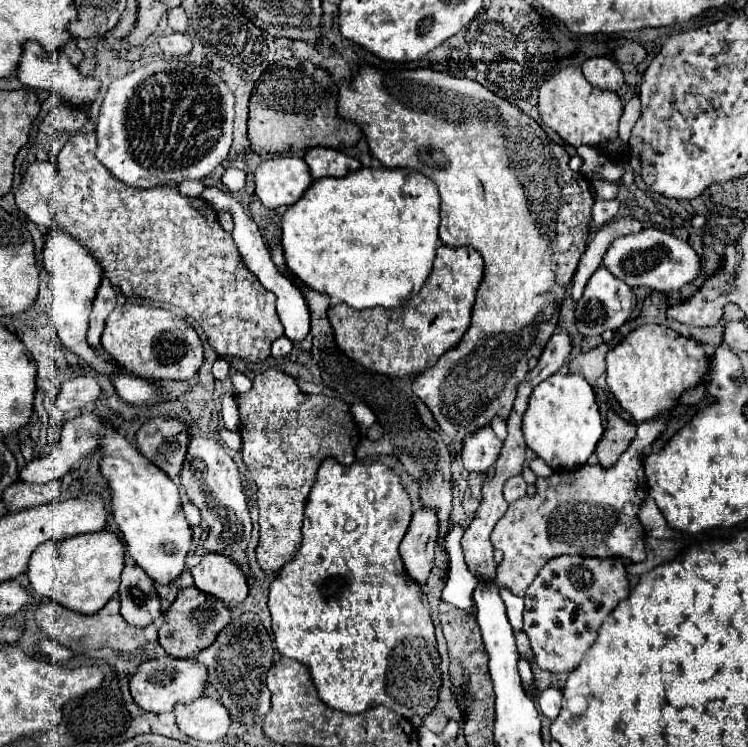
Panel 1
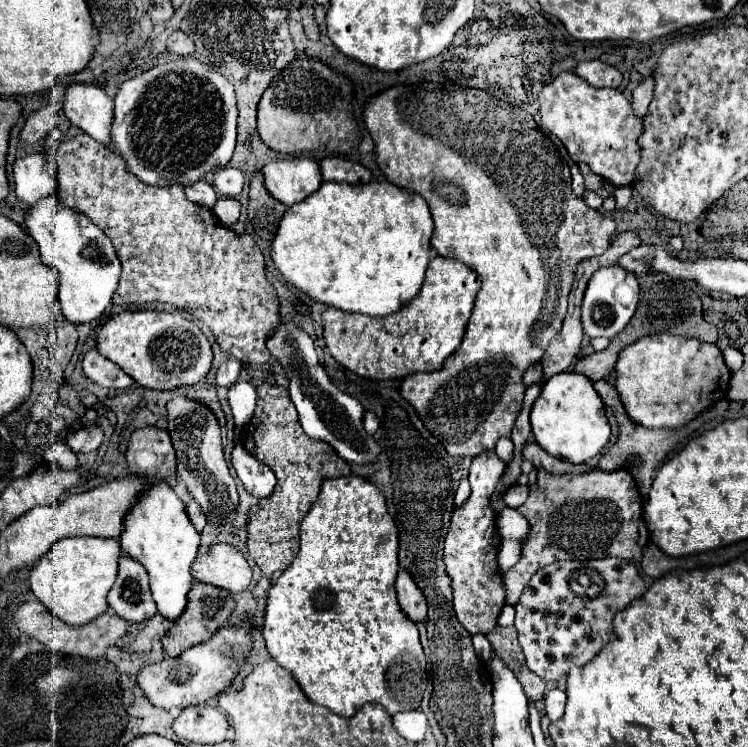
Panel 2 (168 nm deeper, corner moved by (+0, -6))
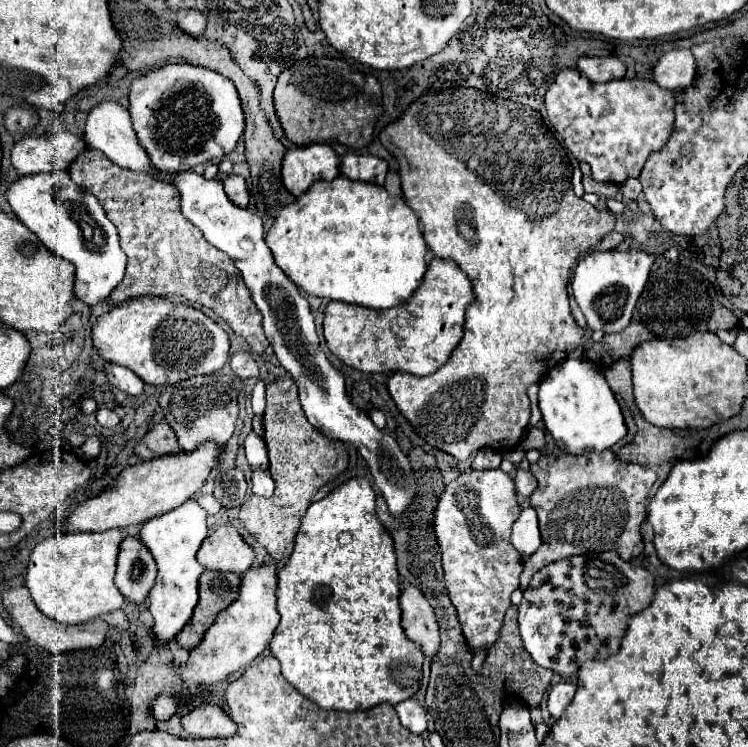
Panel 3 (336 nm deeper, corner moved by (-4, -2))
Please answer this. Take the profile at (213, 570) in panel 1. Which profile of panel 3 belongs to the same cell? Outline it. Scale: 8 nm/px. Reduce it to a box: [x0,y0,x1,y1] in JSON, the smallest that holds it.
[198,524,256,572]

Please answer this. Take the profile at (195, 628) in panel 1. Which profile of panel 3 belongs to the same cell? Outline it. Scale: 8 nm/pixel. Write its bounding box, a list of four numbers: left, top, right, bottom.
[178,570,240,648]

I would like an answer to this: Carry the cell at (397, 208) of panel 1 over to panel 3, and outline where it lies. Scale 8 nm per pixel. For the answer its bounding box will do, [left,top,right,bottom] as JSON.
[266,176,428,310]

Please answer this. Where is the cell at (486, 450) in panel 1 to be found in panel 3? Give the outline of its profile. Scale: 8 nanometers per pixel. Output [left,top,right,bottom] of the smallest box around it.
[432,468,524,654]

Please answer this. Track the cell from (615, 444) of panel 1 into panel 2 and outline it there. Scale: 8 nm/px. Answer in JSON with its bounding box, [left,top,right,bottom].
[594,380,728,496]

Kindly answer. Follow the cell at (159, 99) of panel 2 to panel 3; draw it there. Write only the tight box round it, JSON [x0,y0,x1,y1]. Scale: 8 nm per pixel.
[130,62,244,172]

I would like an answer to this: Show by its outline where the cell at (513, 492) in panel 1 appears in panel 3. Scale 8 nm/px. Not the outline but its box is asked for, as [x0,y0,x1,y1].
[516,470,536,498]

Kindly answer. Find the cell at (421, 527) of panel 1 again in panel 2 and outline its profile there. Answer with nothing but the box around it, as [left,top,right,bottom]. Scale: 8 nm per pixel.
[396,568,426,622]

